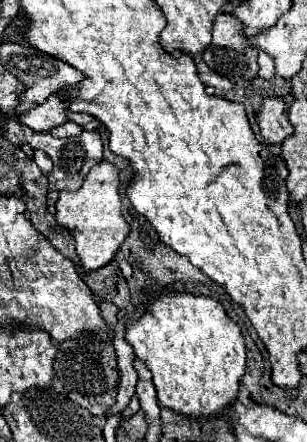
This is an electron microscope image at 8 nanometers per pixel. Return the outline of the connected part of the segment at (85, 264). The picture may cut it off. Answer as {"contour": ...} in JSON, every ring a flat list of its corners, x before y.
{"contour":[[99,162,93,166,79,190,59,194,55,204,55,220,57,226,63,226,71,232,75,240,75,252,85,272,93,272,109,264,129,234,129,224,121,216,119,170,109,162]]}

